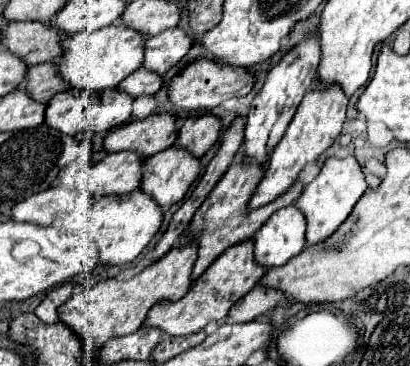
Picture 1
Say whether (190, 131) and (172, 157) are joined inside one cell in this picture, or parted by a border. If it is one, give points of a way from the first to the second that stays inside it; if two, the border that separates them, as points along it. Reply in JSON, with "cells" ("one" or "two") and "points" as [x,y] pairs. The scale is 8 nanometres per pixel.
{"cells":"two","points":[[176,145],[186,148],[187,150],[189,150],[189,152],[192,152],[195,156],[199,157]]}

